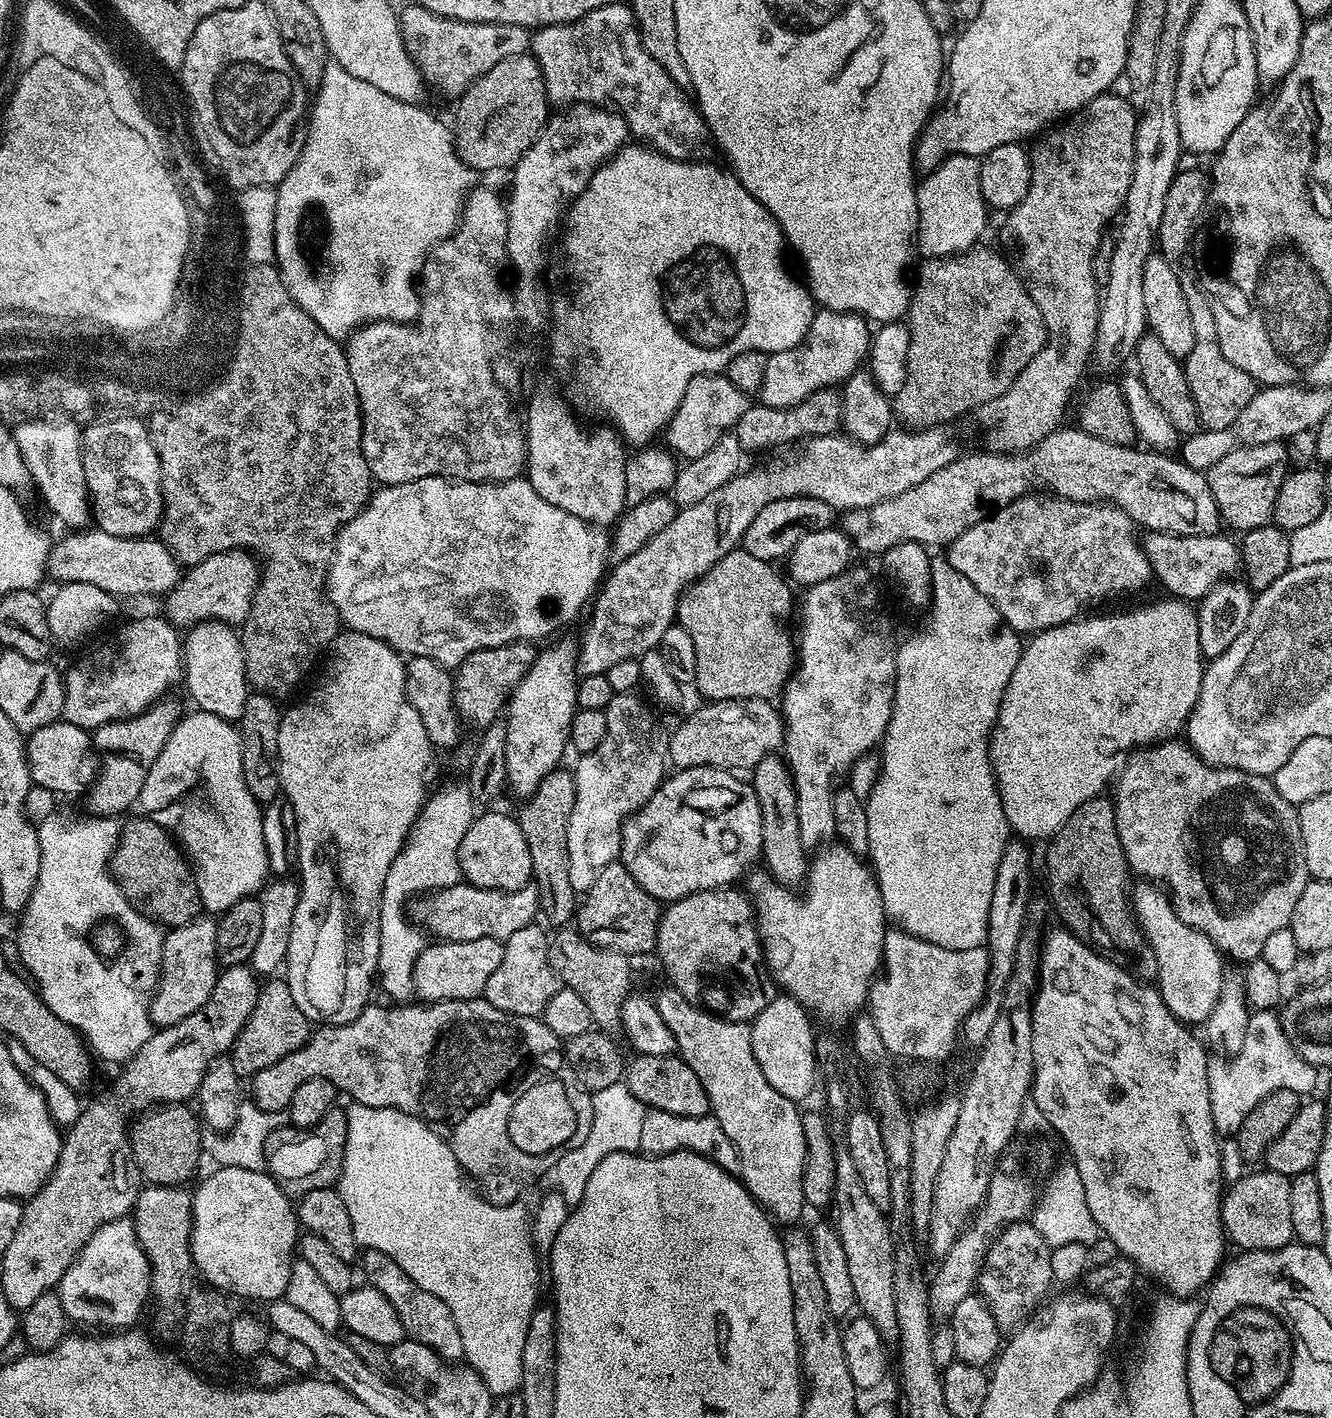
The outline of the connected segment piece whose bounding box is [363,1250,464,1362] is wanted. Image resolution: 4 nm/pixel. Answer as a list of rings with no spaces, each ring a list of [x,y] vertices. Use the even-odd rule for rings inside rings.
[[[367,1250],[363,1256],[364,1272],[368,1275],[367,1283],[380,1290],[390,1300],[394,1310],[401,1316],[405,1337],[424,1343],[446,1361],[463,1361],[462,1334],[458,1334],[458,1322],[454,1322],[454,1314],[450,1314],[450,1306],[446,1306],[442,1298],[434,1298],[430,1290],[422,1290],[422,1286],[418,1286],[418,1282],[411,1280],[406,1270],[402,1270],[402,1266],[394,1262],[394,1258],[378,1250]]]

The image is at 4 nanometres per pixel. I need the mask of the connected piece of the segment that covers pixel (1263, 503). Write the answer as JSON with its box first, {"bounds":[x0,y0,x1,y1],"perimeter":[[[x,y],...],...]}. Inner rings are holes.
{"bounds":[1206,442,1289,534],"perimeter":[[[1280,442],[1245,444],[1226,454],[1226,458],[1214,462],[1214,466],[1207,469],[1206,475],[1221,521],[1227,527],[1229,524],[1237,528],[1240,534],[1269,523],[1274,510],[1274,498],[1278,498],[1278,490],[1289,471],[1289,453],[1287,447]]]}

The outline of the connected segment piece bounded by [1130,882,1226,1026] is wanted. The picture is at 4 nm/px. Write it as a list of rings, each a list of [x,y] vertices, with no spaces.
[[[1140,882],[1130,892],[1130,912],[1140,923],[1143,939],[1154,950],[1154,958],[1158,958],[1158,974],[1155,983],[1162,1002],[1182,1024],[1189,1026],[1203,1025],[1210,1018],[1214,1006],[1220,997],[1222,982],[1226,975],[1225,957],[1206,934],[1194,930],[1194,926],[1186,926],[1182,918],[1172,909],[1172,901],[1168,893],[1155,883]]]

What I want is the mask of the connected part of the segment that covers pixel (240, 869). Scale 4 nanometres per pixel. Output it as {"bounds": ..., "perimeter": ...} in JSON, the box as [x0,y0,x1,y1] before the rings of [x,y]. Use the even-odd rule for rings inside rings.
{"bounds":[138,710,269,914],"perimeter":[[[192,710],[192,713],[181,715],[176,721],[174,730],[170,738],[166,738],[166,746],[162,746],[162,754],[154,758],[154,766],[150,766],[150,774],[146,774],[146,782],[142,782],[142,794],[138,801],[138,808],[141,808],[143,815],[149,820],[158,822],[169,834],[174,837],[177,844],[180,845],[185,857],[190,861],[193,876],[196,877],[198,894],[203,911],[208,914],[223,914],[234,906],[234,902],[242,902],[242,898],[247,896],[256,896],[263,889],[266,881],[269,879],[268,855],[266,854],[266,842],[262,838],[262,818],[264,813],[262,805],[246,790],[246,778],[242,774],[242,750],[240,749],[240,733],[237,725],[230,720],[223,720],[217,714]]]}

